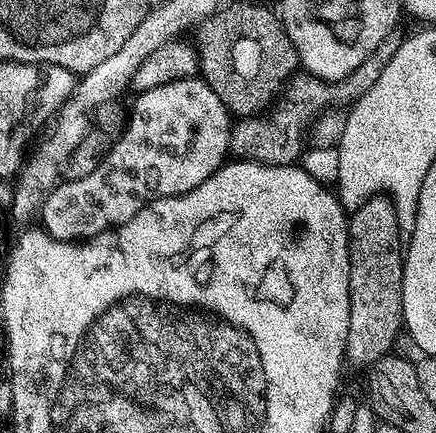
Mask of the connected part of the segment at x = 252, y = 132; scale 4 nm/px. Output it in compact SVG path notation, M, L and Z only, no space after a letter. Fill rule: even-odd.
M397 31L389 33L387 39L383 39L383 43L379 43L379 47L375 47L375 51L371 51L371 55L367 55L367 59L363 59L363 63L359 63L359 67L355 67L355 71L351 71L351 75L342 81L336 84L320 81L317 85L309 85L309 97L305 97L305 101L297 101L297 109L289 105L289 129L285 129L281 121L271 121L270 125L253 125L253 115L238 120L231 129L232 152L242 161L257 161L260 165L294 164L302 155L301 139L306 138L307 128L314 118L328 110L336 97L344 103L352 103L371 91L371 87L375 87L376 81L383 75L383 67L394 64L403 40L402 34L399 34Z

